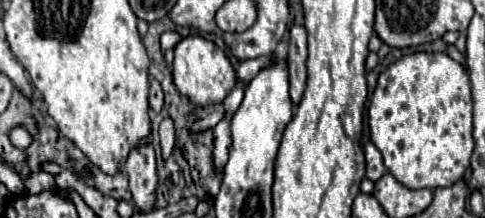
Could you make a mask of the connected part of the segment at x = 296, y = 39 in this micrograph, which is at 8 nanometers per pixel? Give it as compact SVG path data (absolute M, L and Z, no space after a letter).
M294 24L290 28L286 62L290 74L290 98L298 104L306 86L306 28L302 24Z

